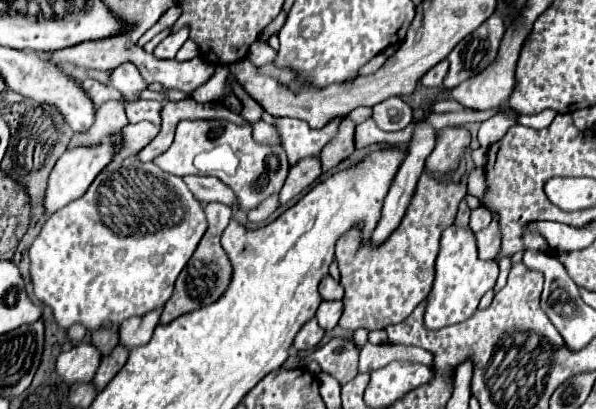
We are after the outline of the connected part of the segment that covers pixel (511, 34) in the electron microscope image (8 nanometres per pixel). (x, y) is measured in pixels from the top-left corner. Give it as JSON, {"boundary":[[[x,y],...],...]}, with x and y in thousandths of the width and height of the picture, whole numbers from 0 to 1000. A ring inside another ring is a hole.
{"boundary":[[[851,68],[841,108],[837,108],[837,127],[834,142],[800,186],[780,196],[777,205],[770,205],[767,215],[760,215],[760,240],[767,249],[773,249],[784,264],[797,264],[797,269],[820,269],[820,264],[834,264],[841,254],[847,254],[854,244],[854,235],[861,230],[861,210],[864,210],[864,156],[874,127],[874,108],[881,98],[881,68]]]}

